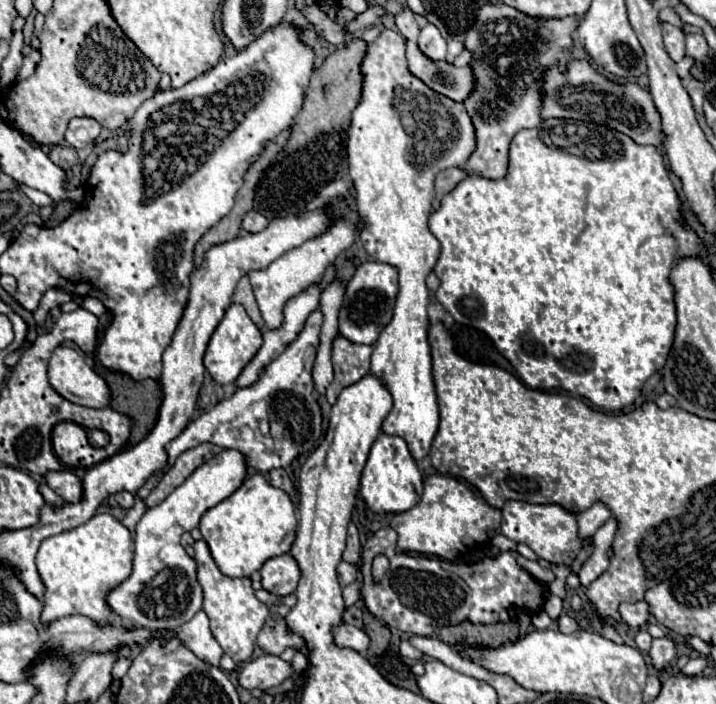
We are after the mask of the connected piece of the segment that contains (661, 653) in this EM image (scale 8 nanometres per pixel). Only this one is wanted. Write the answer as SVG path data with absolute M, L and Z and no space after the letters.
M659 638L659 640L653 640L653 646L649 650L649 656L651 656L651 666L661 672L671 660L677 658L677 646L671 638Z

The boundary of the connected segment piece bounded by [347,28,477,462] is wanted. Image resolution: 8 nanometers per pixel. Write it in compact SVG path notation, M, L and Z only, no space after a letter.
M383 30L373 42L367 44L367 52L363 56L363 62L361 62L361 74L363 74L363 86L361 86L361 102L359 106L353 110L351 114L351 126L347 130L347 160L349 160L349 178L353 178L353 186L355 186L355 192L357 192L357 210L359 210L359 216L363 218L365 222L365 228L361 230L361 242L365 246L365 250L377 260L377 262L385 262L385 264L391 264L395 268L399 268L399 294L397 294L397 304L395 304L395 312L393 312L393 318L391 322L381 330L379 334L379 340L375 344L375 350L373 350L373 356L371 356L371 374L379 378L379 382L391 392L393 396L393 408L389 412L389 416L385 418L383 426L381 426L381 432L383 434L391 434L391 436L401 436L405 442L407 442L407 448L411 450L411 456L419 462L423 460L429 450L431 450L431 442L433 442L433 436L437 432L437 426L439 426L439 410L437 410L437 396L435 396L435 386L433 386L433 376L431 376L431 354L429 354L429 342L427 342L427 328L429 328L429 318L427 318L427 304L429 304L429 290L425 286L425 278L427 274L433 270L437 258L439 258L439 240L431 234L429 226L427 226L427 218L431 214L431 202L433 202L433 196L435 196L435 190L433 190L433 178L437 172L445 170L445 168L451 168L451 166L465 166L469 156L475 152L475 126L471 122L471 116L467 114L465 106L459 104L459 102L453 102L449 100L447 96L441 96L437 94L435 90L427 88L419 78L415 78L409 70L407 70L407 62L405 62L405 38L393 30Z

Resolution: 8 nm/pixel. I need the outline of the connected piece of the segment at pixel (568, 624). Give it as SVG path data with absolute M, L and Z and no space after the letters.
M565 612L559 616L557 626L559 626L559 630L561 630L563 634L571 634L571 632L575 632L575 630L579 628L579 626L577 626L577 622L575 622L571 616L567 616Z

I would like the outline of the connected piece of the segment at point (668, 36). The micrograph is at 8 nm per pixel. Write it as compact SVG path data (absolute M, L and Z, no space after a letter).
M663 24L663 40L669 56L679 62L685 56L685 32L671 24Z

